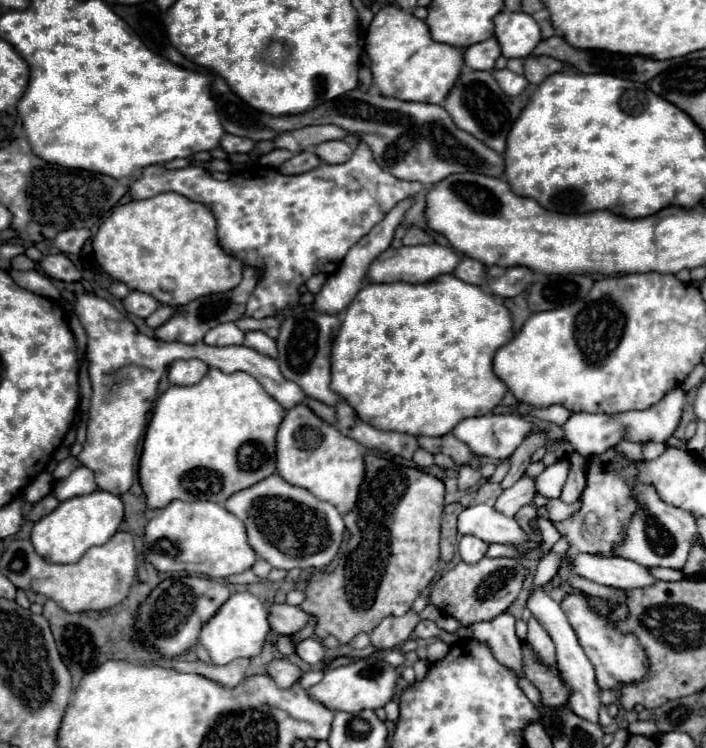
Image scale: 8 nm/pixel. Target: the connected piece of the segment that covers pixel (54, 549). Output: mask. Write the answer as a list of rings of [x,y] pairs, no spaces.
[[[97,490],[87,496],[77,496],[61,502],[51,514],[35,522],[31,532],[31,544],[35,552],[53,564],[73,564],[79,562],[81,556],[93,548],[105,544],[117,530],[123,520],[123,502],[119,496]]]

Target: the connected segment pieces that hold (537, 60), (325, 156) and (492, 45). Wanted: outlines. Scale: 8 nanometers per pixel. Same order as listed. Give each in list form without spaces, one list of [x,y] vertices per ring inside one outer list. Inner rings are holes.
[[[527,56],[523,60],[523,70],[525,70],[525,78],[531,84],[541,84],[549,74],[561,72],[563,64],[549,56]]]
[[[331,140],[331,142],[319,144],[315,148],[315,152],[327,164],[341,164],[341,162],[347,162],[351,158],[353,148],[343,140]]]
[[[495,36],[473,44],[465,50],[465,64],[473,70],[493,70],[495,60],[501,56],[501,48]]]

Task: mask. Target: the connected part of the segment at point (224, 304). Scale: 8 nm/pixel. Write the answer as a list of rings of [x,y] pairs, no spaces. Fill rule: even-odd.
[[[247,266],[243,270],[243,280],[241,280],[241,284],[237,288],[233,288],[231,292],[225,292],[225,294],[211,294],[211,296],[205,296],[205,298],[197,298],[197,300],[193,300],[193,302],[189,302],[185,306],[179,306],[177,312],[171,316],[171,320],[155,330],[155,336],[159,340],[163,340],[163,342],[175,342],[175,340],[183,342],[183,344],[201,342],[205,332],[211,330],[213,326],[223,324],[223,322],[231,322],[231,320],[239,320],[245,314],[247,298],[255,290],[259,278],[261,278],[259,270],[253,268],[253,266]]]

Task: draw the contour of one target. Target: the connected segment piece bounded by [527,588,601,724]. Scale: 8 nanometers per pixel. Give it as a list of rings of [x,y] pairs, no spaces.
[[[533,588],[529,598],[527,598],[527,608],[539,620],[539,624],[543,626],[543,630],[551,636],[551,640],[555,644],[555,650],[557,650],[555,652],[557,654],[557,672],[559,672],[561,680],[565,682],[565,686],[569,688],[569,700],[567,700],[569,710],[573,710],[577,716],[597,724],[599,722],[597,712],[601,708],[601,690],[595,684],[595,670],[593,670],[591,662],[587,660],[583,648],[579,646],[577,636],[575,636],[571,624],[567,622],[567,616],[563,614],[561,606],[543,588]]]

